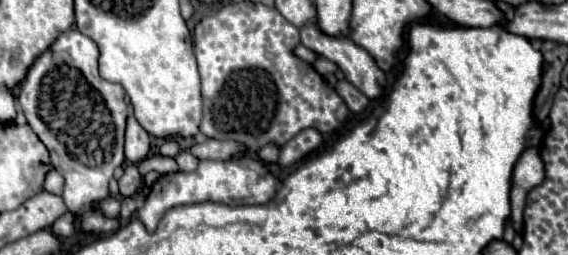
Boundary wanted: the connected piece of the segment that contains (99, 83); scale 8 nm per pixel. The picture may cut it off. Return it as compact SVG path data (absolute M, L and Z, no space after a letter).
M78 29L62 31L54 43L42 53L34 71L30 67L28 77L20 85L20 107L28 125L38 139L50 149L50 161L54 169L66 179L62 199L68 211L82 217L84 233L110 233L120 227L118 219L106 219L100 213L88 211L96 201L108 197L108 181L124 157L124 129L130 114L125 91L98 73L98 45Z

